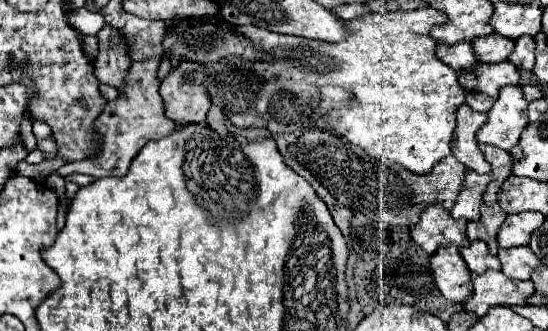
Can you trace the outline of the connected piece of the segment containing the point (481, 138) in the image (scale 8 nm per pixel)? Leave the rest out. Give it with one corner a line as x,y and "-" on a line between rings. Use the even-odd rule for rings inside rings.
503,87
487,113
487,123
477,131
477,141
509,151
517,145
527,123
527,101
521,87

